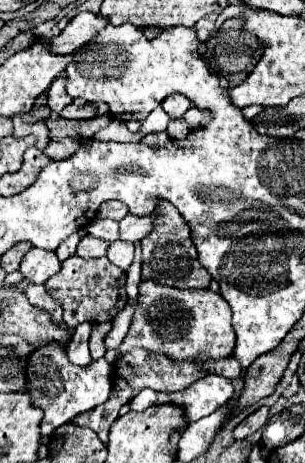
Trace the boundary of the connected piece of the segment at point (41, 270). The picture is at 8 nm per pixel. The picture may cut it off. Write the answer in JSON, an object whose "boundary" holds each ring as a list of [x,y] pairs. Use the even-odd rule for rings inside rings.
{"boundary":[[[31,248],[21,264],[19,264],[19,272],[23,274],[23,278],[31,284],[43,284],[49,276],[57,274],[61,262],[57,260],[55,252],[49,250],[41,250],[41,248]]]}

